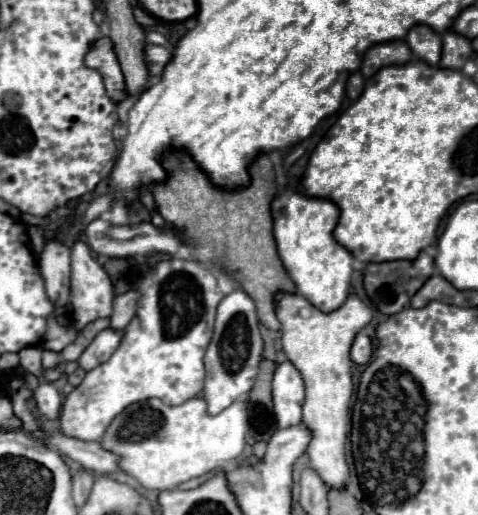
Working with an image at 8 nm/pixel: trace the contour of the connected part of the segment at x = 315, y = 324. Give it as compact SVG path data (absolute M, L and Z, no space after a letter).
M284 293L280 295L276 315L282 325L282 349L286 359L298 369L306 385L302 425L312 433L312 441L306 449L310 467L320 475L326 487L342 489L348 483L346 441L350 435L350 397L354 391L350 347L356 333L370 323L372 311L354 293L332 313L318 311L308 299L296 293Z

